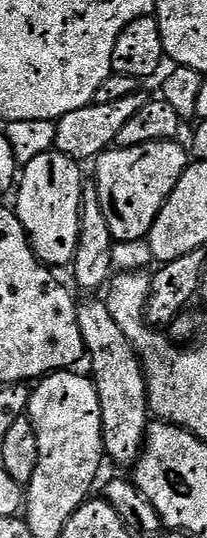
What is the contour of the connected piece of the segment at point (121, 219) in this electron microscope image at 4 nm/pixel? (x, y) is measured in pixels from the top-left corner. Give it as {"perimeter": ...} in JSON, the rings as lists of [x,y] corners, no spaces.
{"perimeter":[[[179,141],[151,142],[141,146],[121,146],[109,148],[95,159],[96,179],[94,185],[98,192],[100,211],[110,224],[110,232],[117,243],[147,239],[150,228],[174,184],[182,172],[190,165],[190,154],[180,147]]]}

